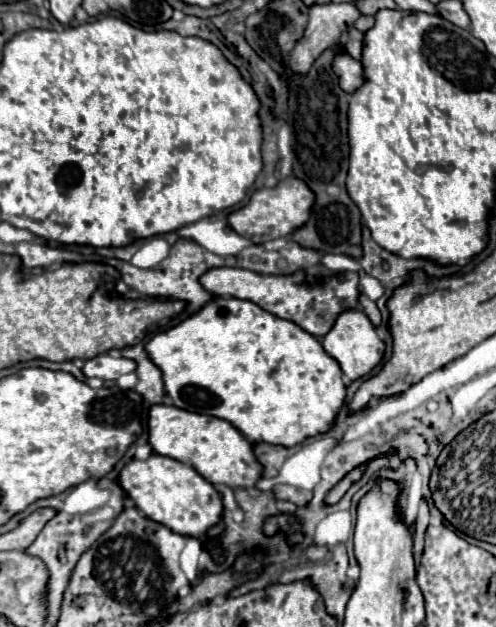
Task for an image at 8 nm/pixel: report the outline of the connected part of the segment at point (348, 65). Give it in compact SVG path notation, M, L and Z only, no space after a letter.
M345 50L337 52L333 58L333 66L331 66L333 74L339 80L339 86L343 86L343 90L347 94L355 92L359 86L363 86L365 78L363 78L363 64L361 60L351 58Z

